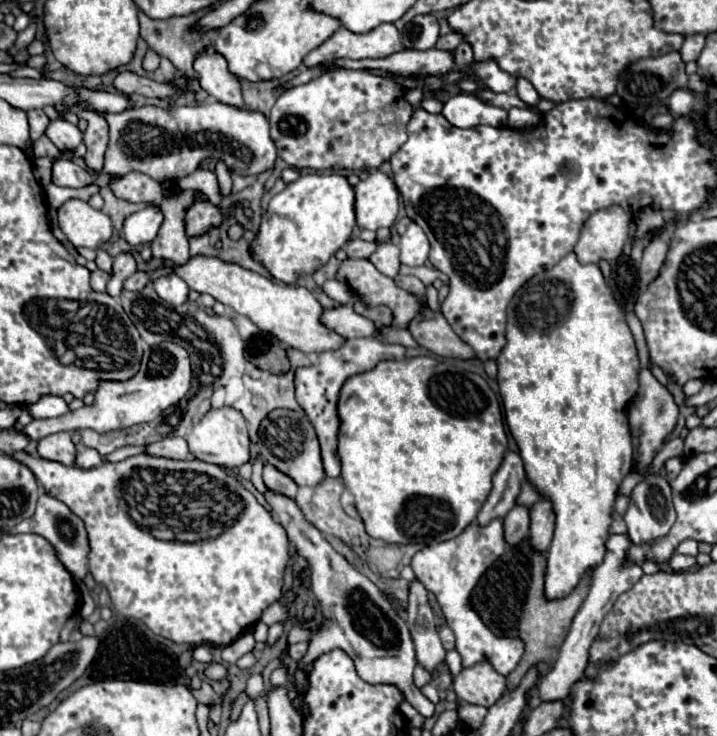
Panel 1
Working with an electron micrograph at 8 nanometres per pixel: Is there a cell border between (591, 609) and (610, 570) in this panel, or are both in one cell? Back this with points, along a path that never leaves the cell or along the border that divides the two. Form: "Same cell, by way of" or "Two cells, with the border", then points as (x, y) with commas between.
Same cell, by way of (604, 590)

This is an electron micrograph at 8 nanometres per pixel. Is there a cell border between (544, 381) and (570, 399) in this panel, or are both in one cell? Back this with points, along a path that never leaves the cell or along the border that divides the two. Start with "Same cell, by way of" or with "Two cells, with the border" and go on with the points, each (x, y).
Same cell, by way of (551, 387), (565, 392)

